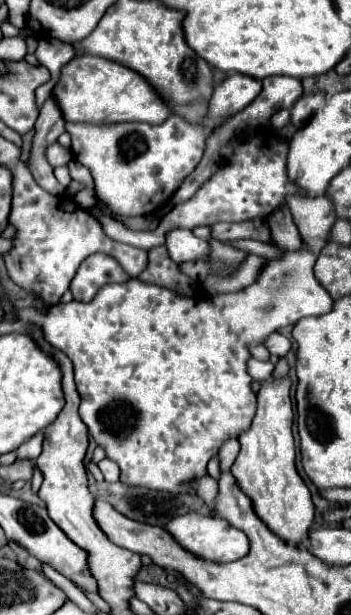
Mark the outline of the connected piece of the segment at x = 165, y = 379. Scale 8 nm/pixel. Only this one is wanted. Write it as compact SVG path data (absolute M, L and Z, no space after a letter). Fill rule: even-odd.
M303 242L303 246L299 250L281 250L279 258L271 258L267 260L267 264L261 268L259 278L251 284L245 286L237 292L217 292L217 294L209 294L199 290L193 296L183 296L177 294L169 288L139 282L139 280L131 280L131 282L123 282L123 284L105 284L103 288L99 288L99 292L95 294L93 302L79 302L79 300L71 300L69 304L55 304L53 308L49 308L47 312L37 312L37 310L21 310L21 318L25 322L41 322L41 328L45 330L45 338L47 342L51 342L53 346L57 346L61 352L65 352L75 368L75 384L77 384L77 392L81 396L81 406L79 406L79 416L85 422L85 426L89 428L89 436L95 438L97 446L101 446L107 454L109 460L113 460L119 470L121 470L121 482L131 486L131 488L147 488L147 490L157 490L157 492L169 492L169 494L197 494L195 492L195 482L203 476L207 476L207 464L211 458L215 458L219 454L219 448L223 446L223 442L227 442L229 438L239 438L245 430L251 428L255 410L257 410L257 396L251 390L251 382L253 378L247 374L247 362L251 356L251 348L255 344L263 344L273 332L277 332L283 326L293 326L297 320L305 318L305 316L321 316L327 314L333 308L333 298L325 292L325 288L317 282L315 274L313 274L313 266L315 266L317 254Z

